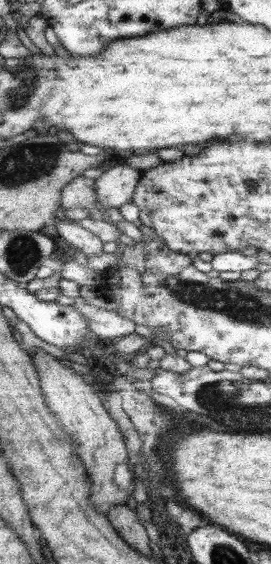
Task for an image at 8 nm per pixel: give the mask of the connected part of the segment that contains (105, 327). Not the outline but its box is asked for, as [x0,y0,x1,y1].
[70,299,136,341]

